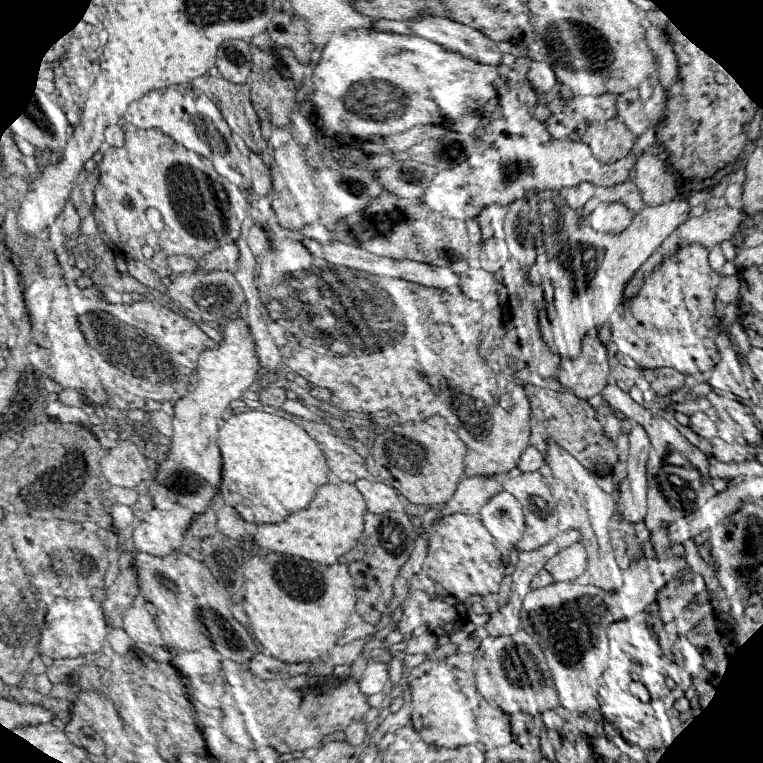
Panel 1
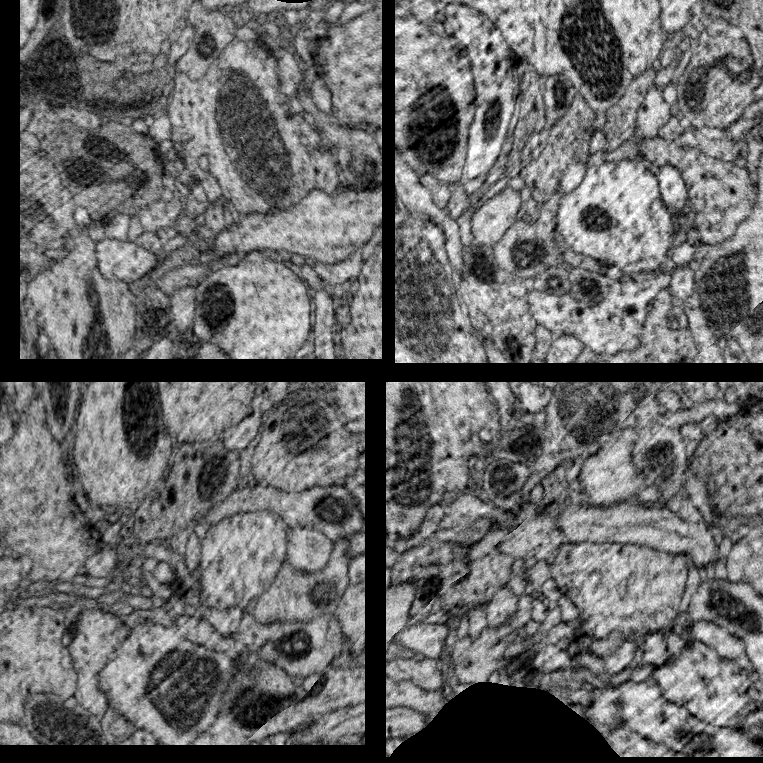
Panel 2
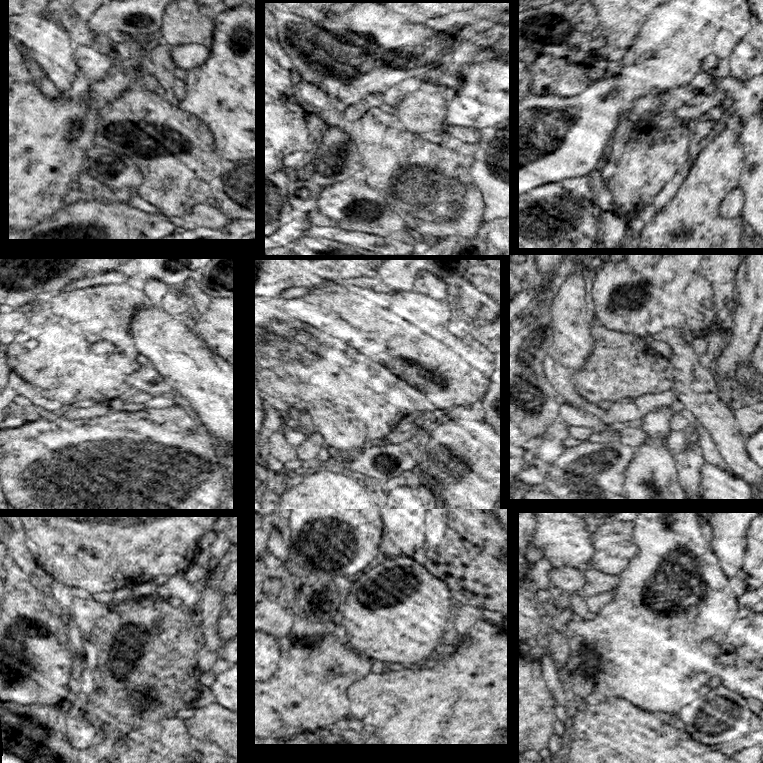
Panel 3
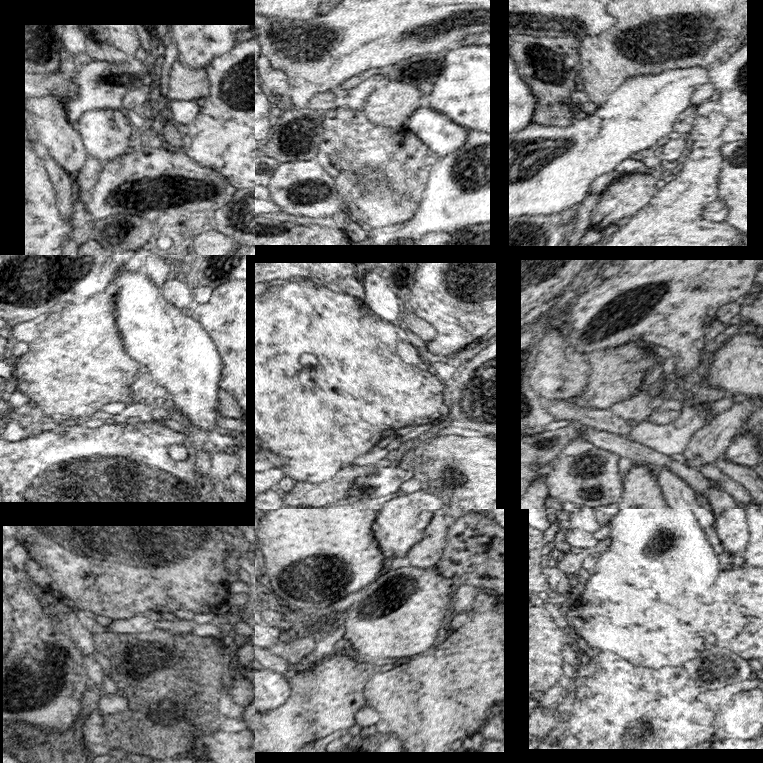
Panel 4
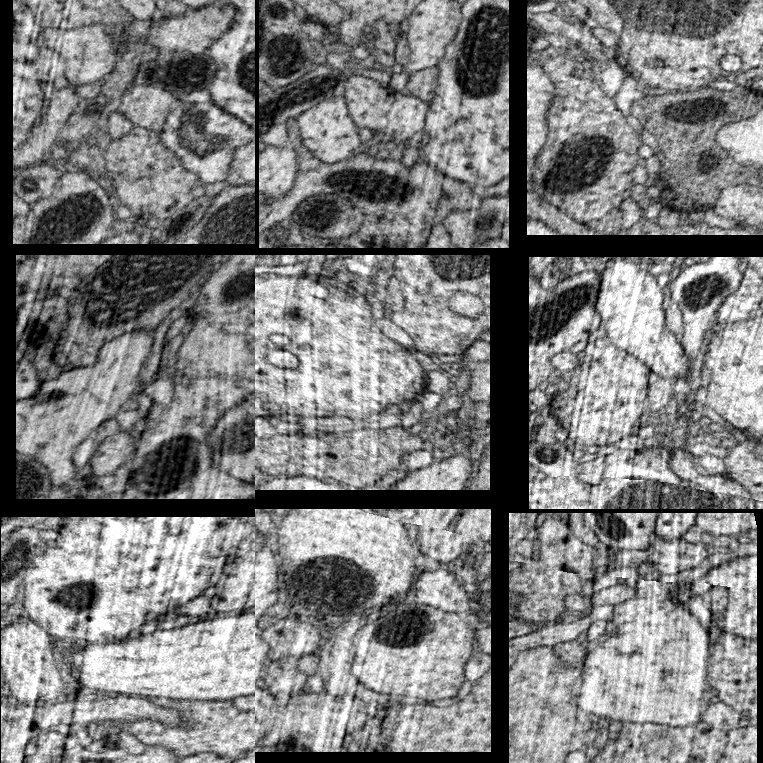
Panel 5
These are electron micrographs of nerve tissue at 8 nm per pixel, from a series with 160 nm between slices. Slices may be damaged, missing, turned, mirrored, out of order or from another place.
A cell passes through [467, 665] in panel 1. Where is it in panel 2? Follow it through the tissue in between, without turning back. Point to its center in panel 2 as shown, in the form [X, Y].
[96, 634]

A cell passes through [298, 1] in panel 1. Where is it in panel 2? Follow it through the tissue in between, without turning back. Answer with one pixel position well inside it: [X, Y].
[653, 113]

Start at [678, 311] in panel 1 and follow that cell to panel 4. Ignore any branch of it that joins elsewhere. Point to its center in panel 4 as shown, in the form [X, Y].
[629, 194]

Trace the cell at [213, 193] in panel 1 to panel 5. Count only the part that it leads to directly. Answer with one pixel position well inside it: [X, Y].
[605, 397]

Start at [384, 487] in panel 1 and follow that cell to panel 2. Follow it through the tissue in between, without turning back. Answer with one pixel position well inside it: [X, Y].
[238, 437]

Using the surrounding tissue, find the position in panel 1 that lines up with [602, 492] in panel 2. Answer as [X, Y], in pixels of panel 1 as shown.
[587, 299]

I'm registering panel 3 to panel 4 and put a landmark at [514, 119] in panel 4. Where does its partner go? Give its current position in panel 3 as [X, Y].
[526, 99]

